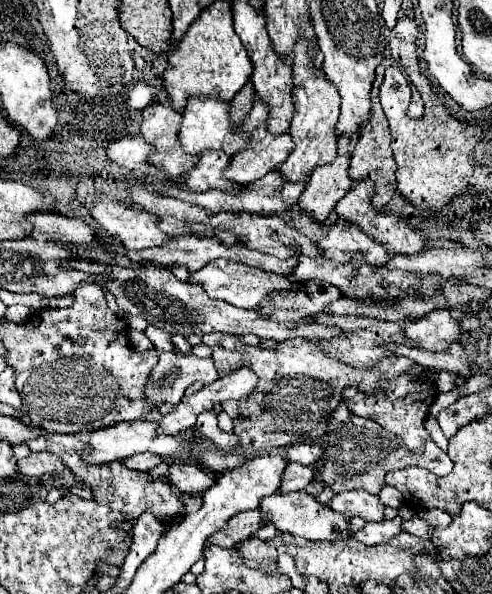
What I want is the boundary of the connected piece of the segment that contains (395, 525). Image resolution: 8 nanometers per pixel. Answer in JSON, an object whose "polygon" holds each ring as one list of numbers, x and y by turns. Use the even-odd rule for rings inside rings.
{"polygon":[[394,518,394,520,384,520,384,522,366,522,366,526,356,532,356,540,360,540,366,546,376,546,382,542,388,542,390,538,394,538,398,532,402,532,402,518]]}

